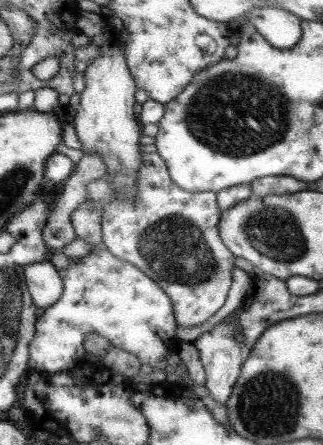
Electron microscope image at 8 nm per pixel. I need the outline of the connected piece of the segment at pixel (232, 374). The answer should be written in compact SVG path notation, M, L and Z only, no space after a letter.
M234 311L228 313L224 319L220 319L216 325L212 325L206 333L202 333L192 342L198 352L198 359L203 365L205 373L203 385L208 389L208 395L220 405L225 405L232 391L232 386L238 379L242 362L246 358L243 347L232 337L232 326L234 326L232 320L234 317Z

